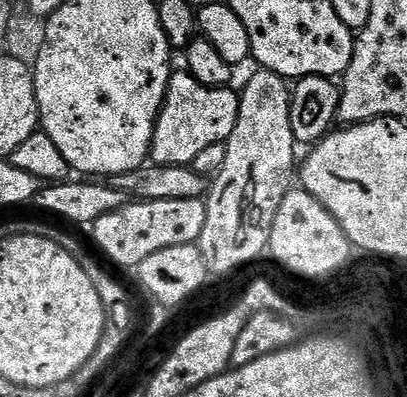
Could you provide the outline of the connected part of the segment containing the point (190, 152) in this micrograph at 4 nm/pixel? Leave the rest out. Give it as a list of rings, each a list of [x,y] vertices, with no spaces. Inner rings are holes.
[[[171,72],[166,98],[154,125],[149,160],[155,165],[193,166],[200,151],[225,143],[232,135],[232,127],[236,127],[238,118],[239,94],[232,90],[230,87],[204,87],[204,83],[200,83],[190,73]]]

